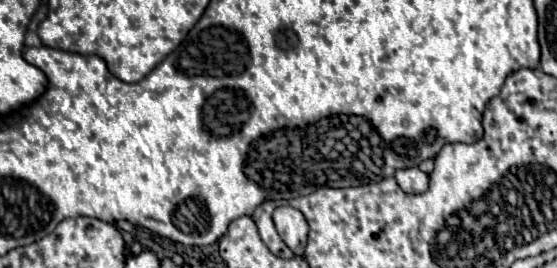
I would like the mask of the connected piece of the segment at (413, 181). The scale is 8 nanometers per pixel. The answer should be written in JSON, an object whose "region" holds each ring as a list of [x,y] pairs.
{"region":[[[404,168],[404,170],[396,170],[394,180],[398,182],[398,186],[408,192],[408,194],[422,194],[428,188],[428,174],[424,174],[418,168]]]}

